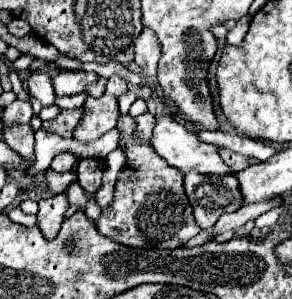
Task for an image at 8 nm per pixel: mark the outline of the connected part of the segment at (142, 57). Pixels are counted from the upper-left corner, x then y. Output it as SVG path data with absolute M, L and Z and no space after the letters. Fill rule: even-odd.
M143 27L141 35L135 39L135 63L151 81L157 77L159 53L161 45L157 43L157 35L151 31L151 27Z

